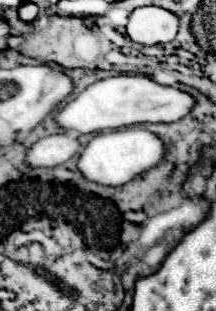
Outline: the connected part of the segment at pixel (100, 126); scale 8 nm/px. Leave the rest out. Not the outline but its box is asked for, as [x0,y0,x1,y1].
[56,75,194,133]

